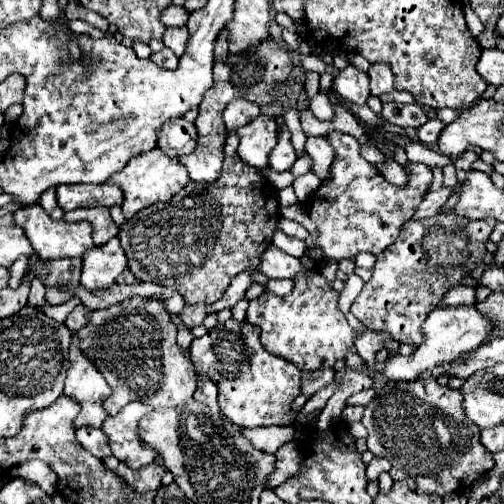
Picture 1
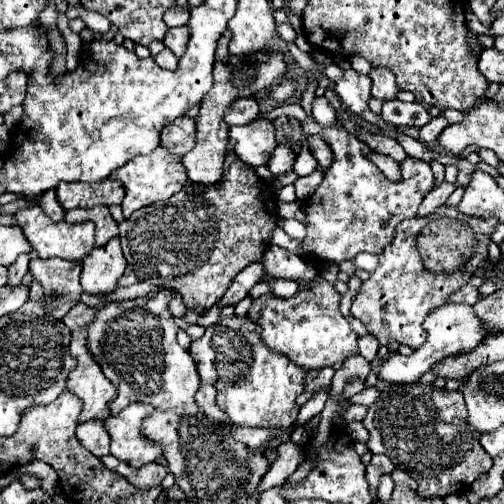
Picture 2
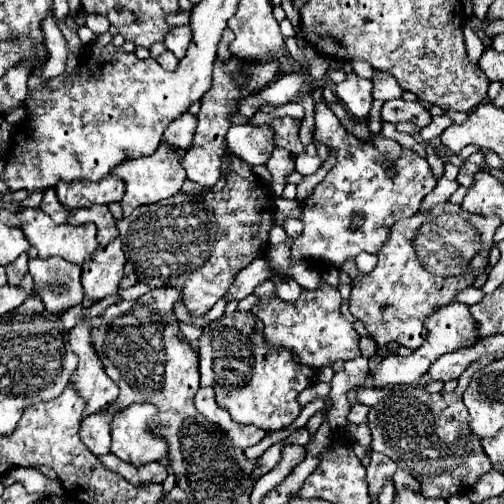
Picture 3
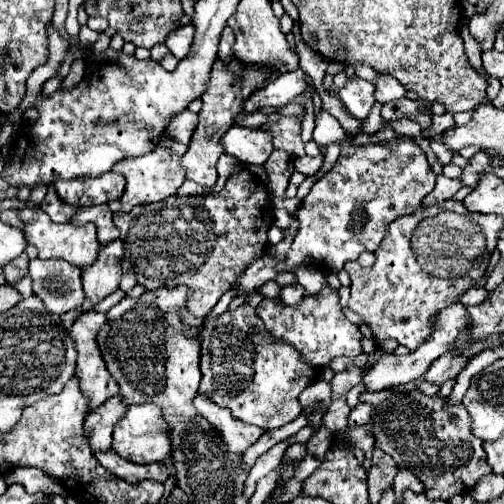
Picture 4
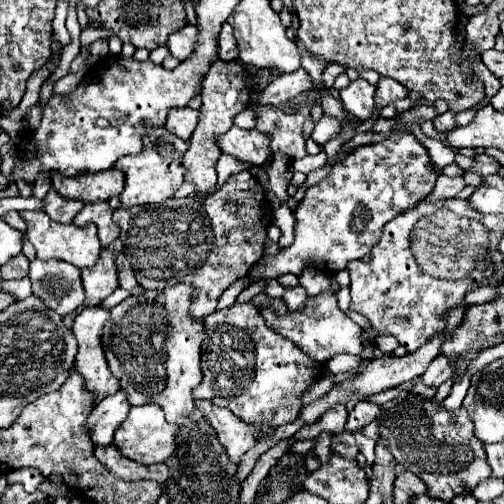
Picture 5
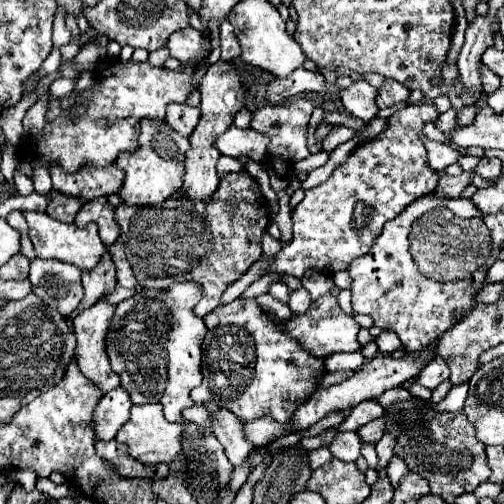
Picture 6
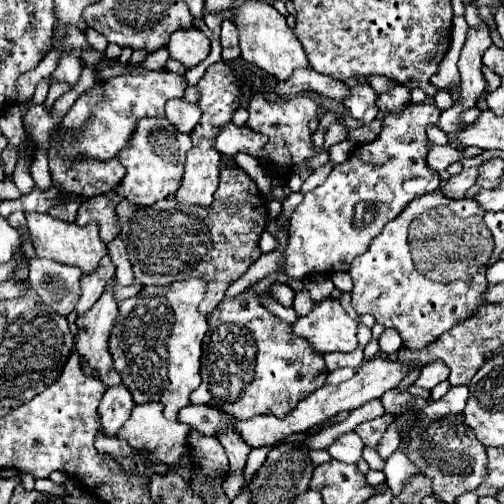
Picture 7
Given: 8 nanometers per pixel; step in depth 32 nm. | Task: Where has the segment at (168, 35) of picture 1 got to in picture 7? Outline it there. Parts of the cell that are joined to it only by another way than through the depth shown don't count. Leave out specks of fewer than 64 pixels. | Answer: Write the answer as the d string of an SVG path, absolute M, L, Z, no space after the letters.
M196 28L178 30L168 42L170 58L182 62L186 68L194 68L210 54L210 40Z

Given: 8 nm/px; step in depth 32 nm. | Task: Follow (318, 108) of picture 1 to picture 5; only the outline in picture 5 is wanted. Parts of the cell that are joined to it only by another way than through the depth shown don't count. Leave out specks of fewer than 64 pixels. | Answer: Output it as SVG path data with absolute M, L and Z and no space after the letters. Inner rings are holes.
M324 114L318 122L316 122L316 128L312 132L312 140L316 144L326 144L328 140L336 138L340 134L340 122L328 114ZM390 130L390 138L384 142L350 148L348 154L334 164L330 174L312 186L298 204L294 212L296 226L292 246L276 254L276 258L256 262L244 276L244 286L248 288L254 282L278 278L286 272L300 274L308 264L332 272L344 270L350 260L362 258L378 244L380 230L386 222L432 192L436 176L428 152L410 132Z

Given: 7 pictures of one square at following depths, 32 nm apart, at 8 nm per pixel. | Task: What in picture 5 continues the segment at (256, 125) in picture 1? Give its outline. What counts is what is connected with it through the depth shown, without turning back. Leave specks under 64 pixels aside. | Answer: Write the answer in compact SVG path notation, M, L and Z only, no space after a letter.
M232 126L224 136L220 136L218 146L222 148L224 154L258 166L262 166L272 154L268 134L258 130L244 130L238 126Z

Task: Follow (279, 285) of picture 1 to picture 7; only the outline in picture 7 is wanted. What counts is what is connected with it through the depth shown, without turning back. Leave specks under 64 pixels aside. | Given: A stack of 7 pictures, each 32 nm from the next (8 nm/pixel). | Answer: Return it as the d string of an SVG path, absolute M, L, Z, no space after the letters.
M300 290L300 292L294 294L292 308L294 308L294 312L296 312L298 316L306 316L306 314L312 310L312 306L314 306L314 302L312 302L308 290Z

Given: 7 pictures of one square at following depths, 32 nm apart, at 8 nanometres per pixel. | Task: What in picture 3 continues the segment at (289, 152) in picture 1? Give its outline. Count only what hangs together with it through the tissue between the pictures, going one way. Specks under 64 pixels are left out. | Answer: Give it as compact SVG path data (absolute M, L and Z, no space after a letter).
M276 147L270 160L268 160L268 170L271 173L271 190L275 197L281 197L282 188L284 188L284 178L290 174L290 172L295 171L294 169L295 159L290 155L290 153L284 148Z

